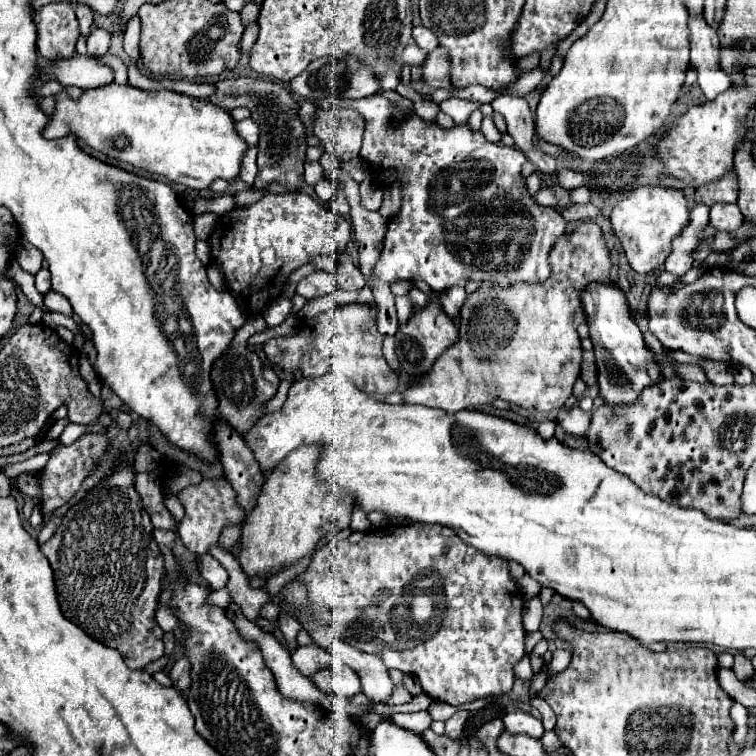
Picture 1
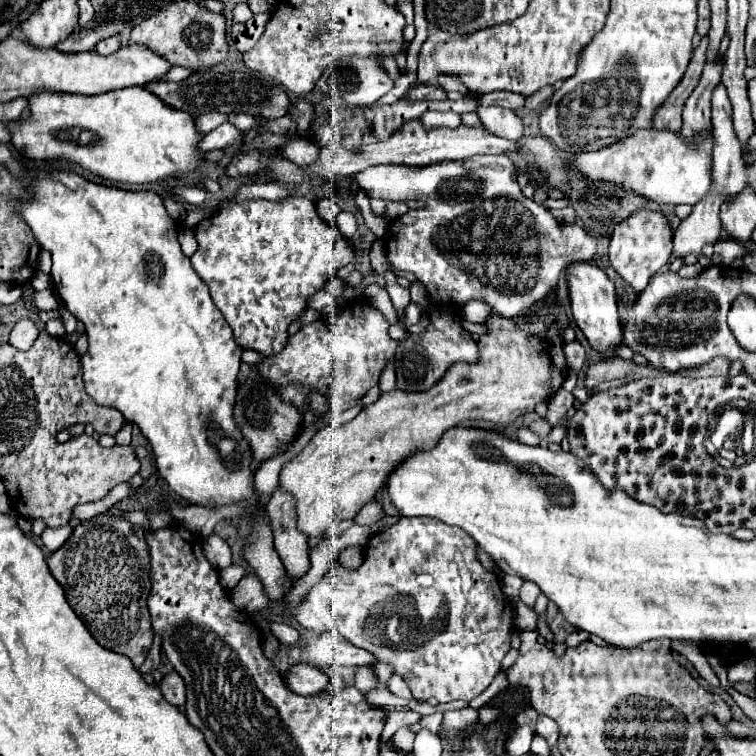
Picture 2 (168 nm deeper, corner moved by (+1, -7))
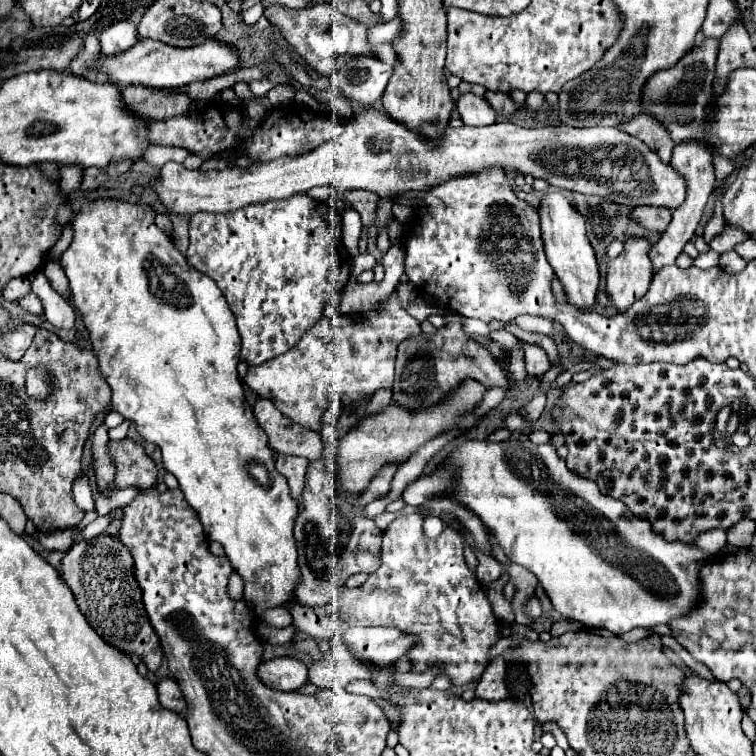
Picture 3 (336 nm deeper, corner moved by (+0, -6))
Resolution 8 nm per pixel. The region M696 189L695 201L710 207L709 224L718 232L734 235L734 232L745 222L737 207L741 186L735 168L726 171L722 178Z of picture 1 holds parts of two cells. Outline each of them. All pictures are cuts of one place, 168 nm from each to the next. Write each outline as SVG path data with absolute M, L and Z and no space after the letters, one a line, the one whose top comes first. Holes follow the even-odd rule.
M735 168L726 171L722 178L696 188L695 201L710 206L716 202L735 203L741 194L741 186Z
M716 202L709 207L709 224L718 232L734 235L734 232L745 222L740 209L735 203Z

